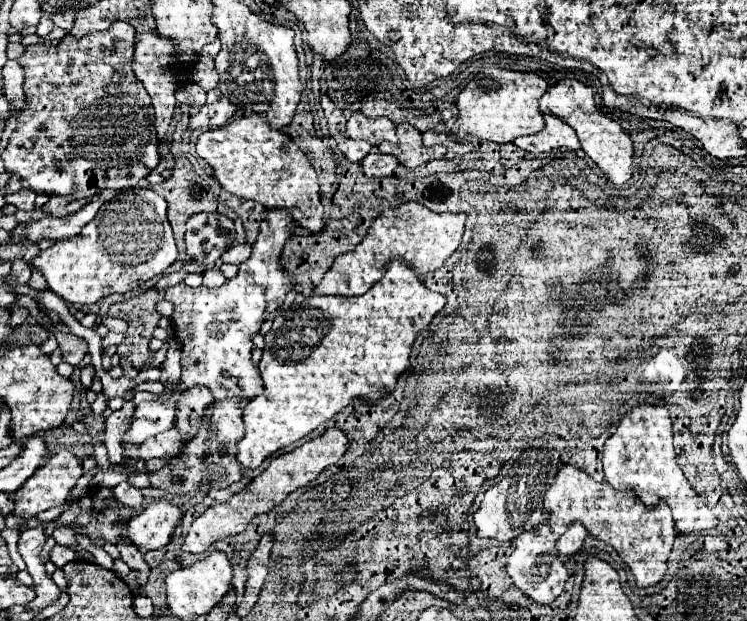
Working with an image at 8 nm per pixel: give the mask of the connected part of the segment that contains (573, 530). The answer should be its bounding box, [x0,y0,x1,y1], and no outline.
[557,523,587,563]

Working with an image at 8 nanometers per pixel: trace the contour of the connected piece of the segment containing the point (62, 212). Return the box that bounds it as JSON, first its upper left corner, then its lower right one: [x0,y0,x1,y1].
[43,195,87,217]

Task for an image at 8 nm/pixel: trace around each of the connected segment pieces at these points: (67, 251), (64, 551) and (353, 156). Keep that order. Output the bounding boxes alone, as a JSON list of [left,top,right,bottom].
[[31,189,179,305],[51,545,77,569],[339,139,371,163]]

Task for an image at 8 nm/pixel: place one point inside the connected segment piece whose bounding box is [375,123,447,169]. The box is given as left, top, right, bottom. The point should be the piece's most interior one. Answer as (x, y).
(409, 152)

